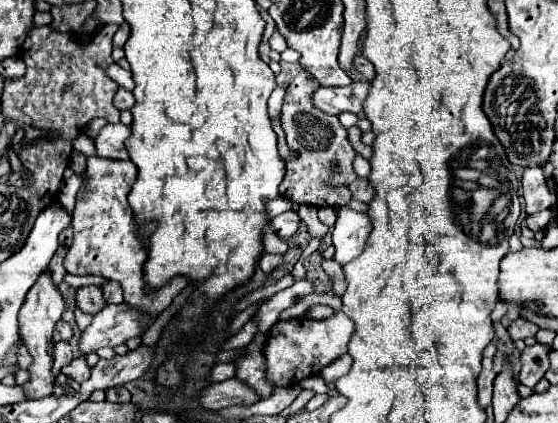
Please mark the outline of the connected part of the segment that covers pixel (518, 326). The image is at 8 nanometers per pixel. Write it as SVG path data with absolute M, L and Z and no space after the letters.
M519 317L517 321L513 321L513 323L509 325L507 331L509 331L511 339L527 339L527 337L533 337L533 335L539 331L539 327L537 327L535 323Z

